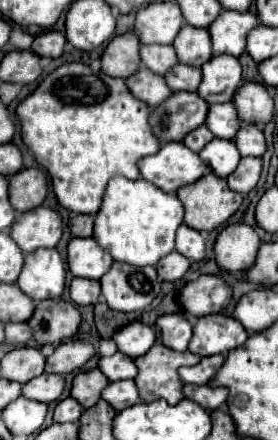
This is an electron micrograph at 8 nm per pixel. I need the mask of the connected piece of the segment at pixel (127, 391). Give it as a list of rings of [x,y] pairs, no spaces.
[[[123,380],[123,382],[109,382],[107,388],[103,388],[101,398],[107,400],[117,412],[133,406],[139,402],[139,392],[135,388],[133,380]]]

